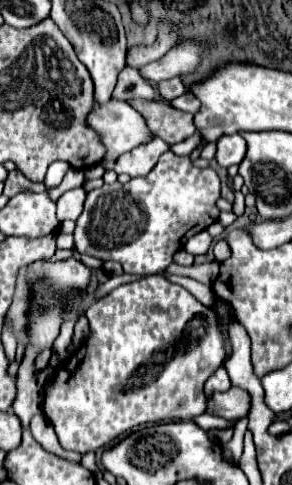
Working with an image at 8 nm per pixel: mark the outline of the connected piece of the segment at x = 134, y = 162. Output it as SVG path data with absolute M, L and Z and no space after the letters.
M155 136L155 144L143 144L141 148L133 148L133 152L119 156L115 162L115 172L117 174L125 172L131 178L145 176L157 164L159 156L167 150L169 150L169 146L159 136Z

